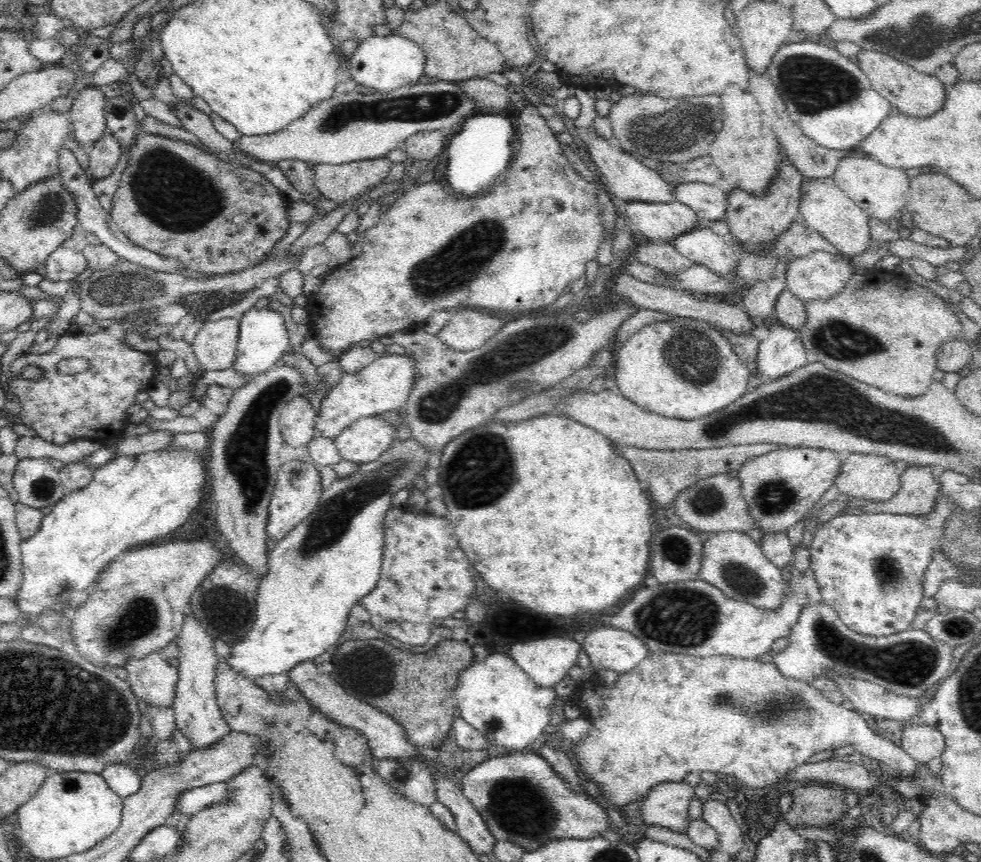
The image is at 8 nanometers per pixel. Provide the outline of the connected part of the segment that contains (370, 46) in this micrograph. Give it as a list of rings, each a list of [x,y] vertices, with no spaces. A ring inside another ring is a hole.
[[[394,33],[389,36],[372,36],[359,42],[350,60],[351,78],[357,84],[370,86],[376,91],[391,91],[404,85],[418,83],[424,76],[426,55],[420,45]]]

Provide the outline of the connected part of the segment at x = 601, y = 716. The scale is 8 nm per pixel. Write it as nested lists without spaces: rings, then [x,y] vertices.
[[[649,651],[646,658],[641,660],[630,672],[620,673],[613,688],[600,682],[599,679],[584,681],[577,683],[577,688],[570,698],[579,706],[582,717],[587,718],[592,724],[589,733],[576,744],[574,756],[580,762],[582,770],[586,776],[600,786],[601,794],[610,801],[614,806],[626,806],[630,802],[638,802],[642,798],[648,796],[648,792],[662,782],[684,782],[684,777],[687,774],[696,772],[723,772],[727,776],[735,776],[741,785],[749,788],[760,788],[765,791],[766,788],[771,788],[771,785],[782,778],[786,772],[798,768],[801,764],[807,763],[808,758],[822,752],[823,750],[836,750],[842,746],[852,746],[856,750],[857,756],[869,756],[872,759],[880,760],[884,764],[888,764],[899,775],[906,779],[915,779],[915,772],[919,769],[921,763],[916,762],[902,747],[892,743],[889,739],[884,739],[880,735],[876,735],[867,724],[863,714],[859,714],[854,710],[848,710],[844,705],[834,704],[828,700],[817,688],[814,688],[811,683],[804,680],[796,680],[784,677],[784,673],[774,665],[774,663],[760,662],[758,659],[741,659],[734,656],[707,656],[686,655],[684,653],[670,652],[652,652]]]

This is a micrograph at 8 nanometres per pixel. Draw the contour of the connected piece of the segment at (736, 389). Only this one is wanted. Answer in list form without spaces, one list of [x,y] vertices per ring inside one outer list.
[[[674,316],[636,332],[619,348],[615,368],[621,396],[647,412],[682,420],[728,408],[748,392],[751,376],[721,331],[703,320]]]

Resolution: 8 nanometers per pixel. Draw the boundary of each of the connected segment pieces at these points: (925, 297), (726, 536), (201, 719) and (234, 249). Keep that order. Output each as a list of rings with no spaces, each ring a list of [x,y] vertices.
[[[871,268],[863,274],[853,274],[838,294],[828,300],[808,300],[806,324],[798,329],[806,352],[814,354],[828,369],[866,382],[883,392],[900,397],[921,396],[935,381],[937,352],[940,345],[962,336],[962,327],[953,307],[926,287],[908,281],[894,271]]]
[[[744,531],[710,534],[703,542],[699,579],[718,587],[728,598],[764,609],[777,609],[785,589],[781,568],[770,562],[763,555],[761,546]]]
[[[188,612],[180,634],[179,643],[178,682],[174,698],[173,711],[177,729],[193,744],[193,750],[204,750],[216,742],[220,742],[231,731],[230,725],[224,720],[217,703],[214,691],[214,671],[219,657],[216,655],[214,639],[201,626],[193,613]]]
[[[143,131],[135,134],[129,152],[128,166],[120,177],[109,213],[113,223],[140,248],[173,258],[192,272],[217,277],[259,265],[284,238],[286,231],[293,229],[286,217],[286,208],[291,201],[256,170],[243,166],[236,168],[228,160],[206,152],[194,143]]]

